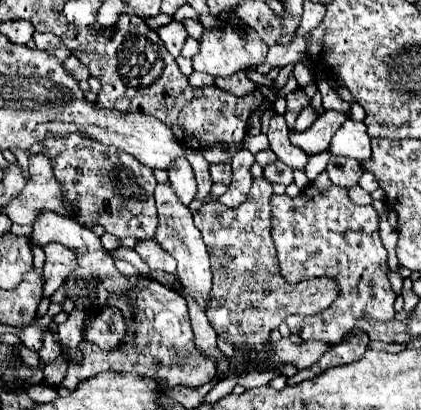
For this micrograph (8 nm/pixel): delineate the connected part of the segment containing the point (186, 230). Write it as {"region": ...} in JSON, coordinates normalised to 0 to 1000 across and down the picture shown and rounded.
{"region":[[[375,451],[371,466],[366,466],[366,480],[371,480],[371,510],[375,510],[375,554],[371,554],[371,573],[366,573],[366,588],[394,612],[404,617],[418,641],[423,641],[423,680],[432,690],[432,705],[442,710],[442,720],[451,729],[461,729],[480,759],[494,759],[499,754],[499,680],[504,680],[504,666],[499,666],[499,632],[494,632],[494,612],[489,612],[489,598],[480,588],[480,573],[475,563],[461,554],[461,539],[456,539],[456,520],[442,500],[432,500],[409,456],[404,451]]]}

